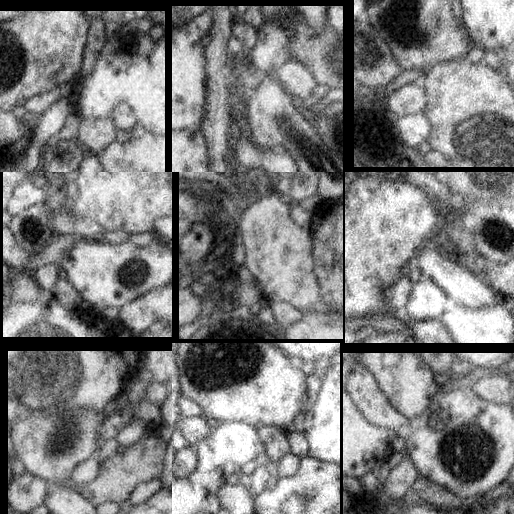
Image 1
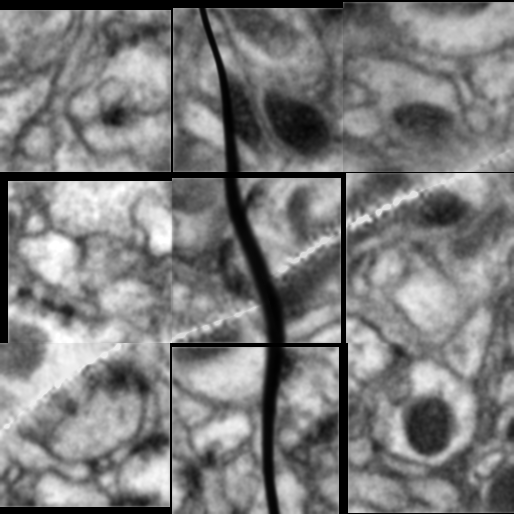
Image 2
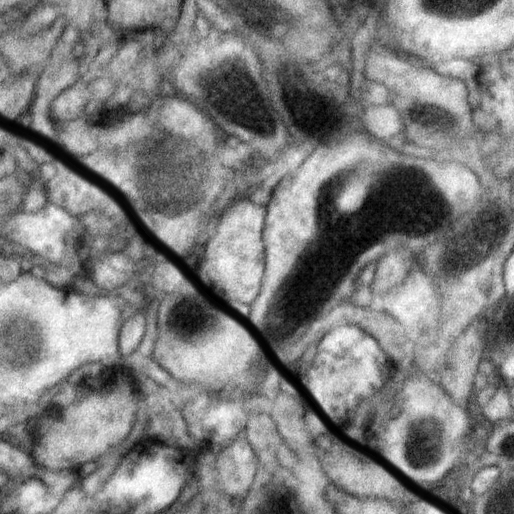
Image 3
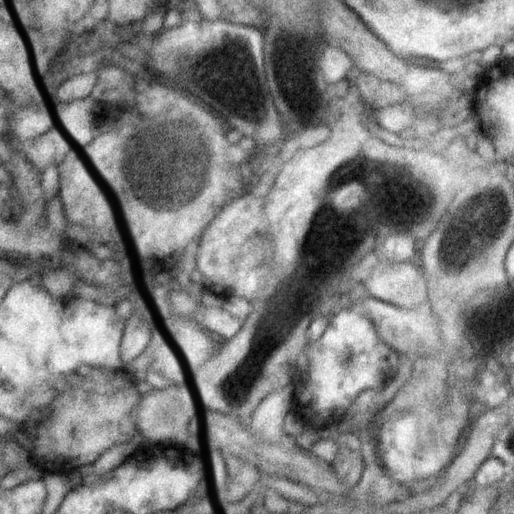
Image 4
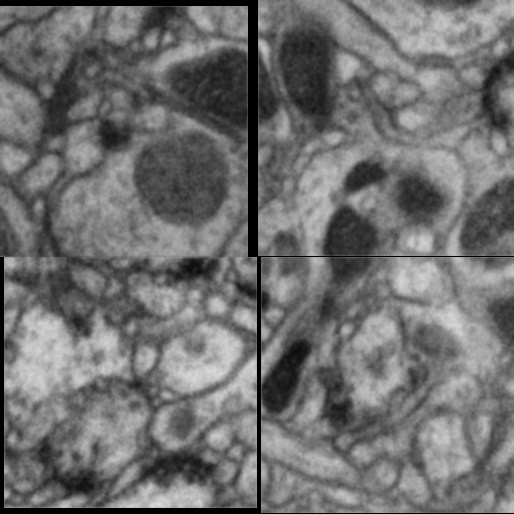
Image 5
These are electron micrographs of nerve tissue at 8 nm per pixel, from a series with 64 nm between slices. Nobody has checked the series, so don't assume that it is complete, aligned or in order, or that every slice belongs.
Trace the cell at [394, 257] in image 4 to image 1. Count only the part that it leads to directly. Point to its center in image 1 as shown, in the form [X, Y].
[427, 301]

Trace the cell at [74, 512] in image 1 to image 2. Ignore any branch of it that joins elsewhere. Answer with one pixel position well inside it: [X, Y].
[28, 454]

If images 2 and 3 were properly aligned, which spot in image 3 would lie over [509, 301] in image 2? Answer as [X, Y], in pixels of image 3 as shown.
[501, 314]

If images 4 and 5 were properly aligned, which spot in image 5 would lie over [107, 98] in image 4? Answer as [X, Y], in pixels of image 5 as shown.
[114, 118]

